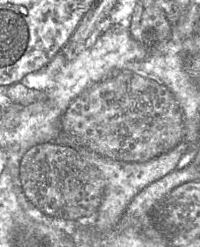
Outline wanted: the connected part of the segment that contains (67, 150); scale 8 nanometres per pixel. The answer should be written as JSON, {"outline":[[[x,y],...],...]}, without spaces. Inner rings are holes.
{"outline":[[[42,143],[23,155],[19,178],[26,198],[43,214],[77,221],[96,213],[102,203],[106,181],[100,170],[74,148],[59,143]]]}

